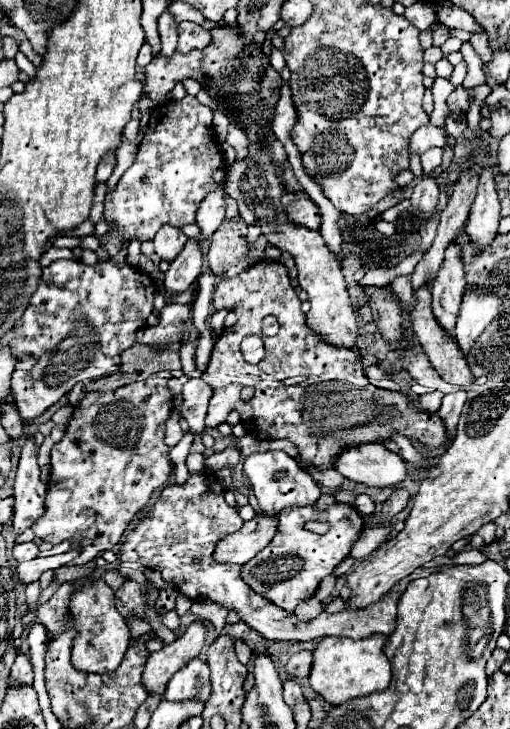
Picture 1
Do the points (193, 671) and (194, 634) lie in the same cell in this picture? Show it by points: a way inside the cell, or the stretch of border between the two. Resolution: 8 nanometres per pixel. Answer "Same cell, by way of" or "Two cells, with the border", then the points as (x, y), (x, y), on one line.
Two cells, with the border (163, 695), (171, 677), (189, 661), (198, 657)

